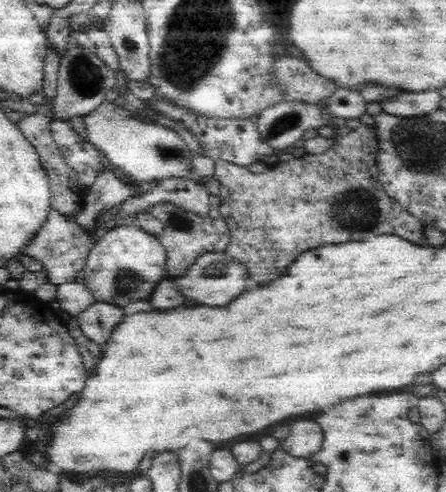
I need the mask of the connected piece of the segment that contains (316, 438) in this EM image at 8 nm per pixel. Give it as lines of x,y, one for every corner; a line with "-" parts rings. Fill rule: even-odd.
316,420
291,422
290,433
280,444
291,454
309,456
321,448
324,441
323,427

